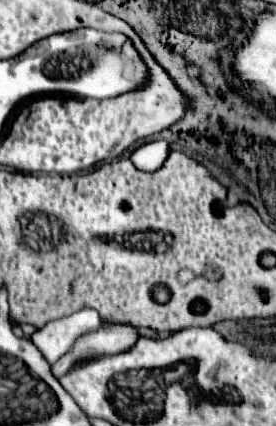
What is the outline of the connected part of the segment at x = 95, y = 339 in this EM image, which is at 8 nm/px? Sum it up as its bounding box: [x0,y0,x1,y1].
[53,321,139,377]

